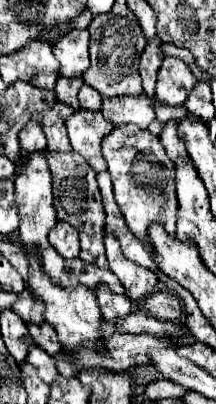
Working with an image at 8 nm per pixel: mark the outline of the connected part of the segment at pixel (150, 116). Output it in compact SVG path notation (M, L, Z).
M144 94L120 96L116 100L104 100L100 112L114 126L130 122L130 124L136 124L138 128L148 128L148 124L156 118L152 100Z

